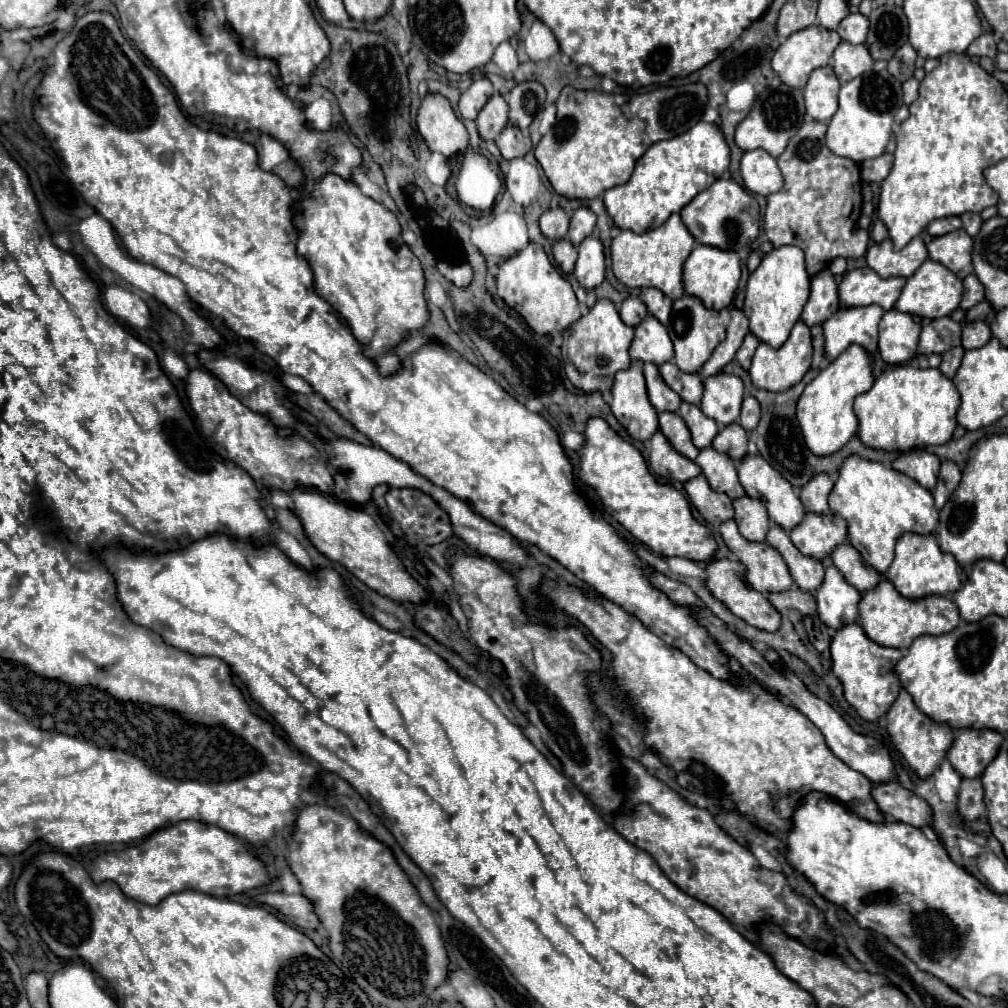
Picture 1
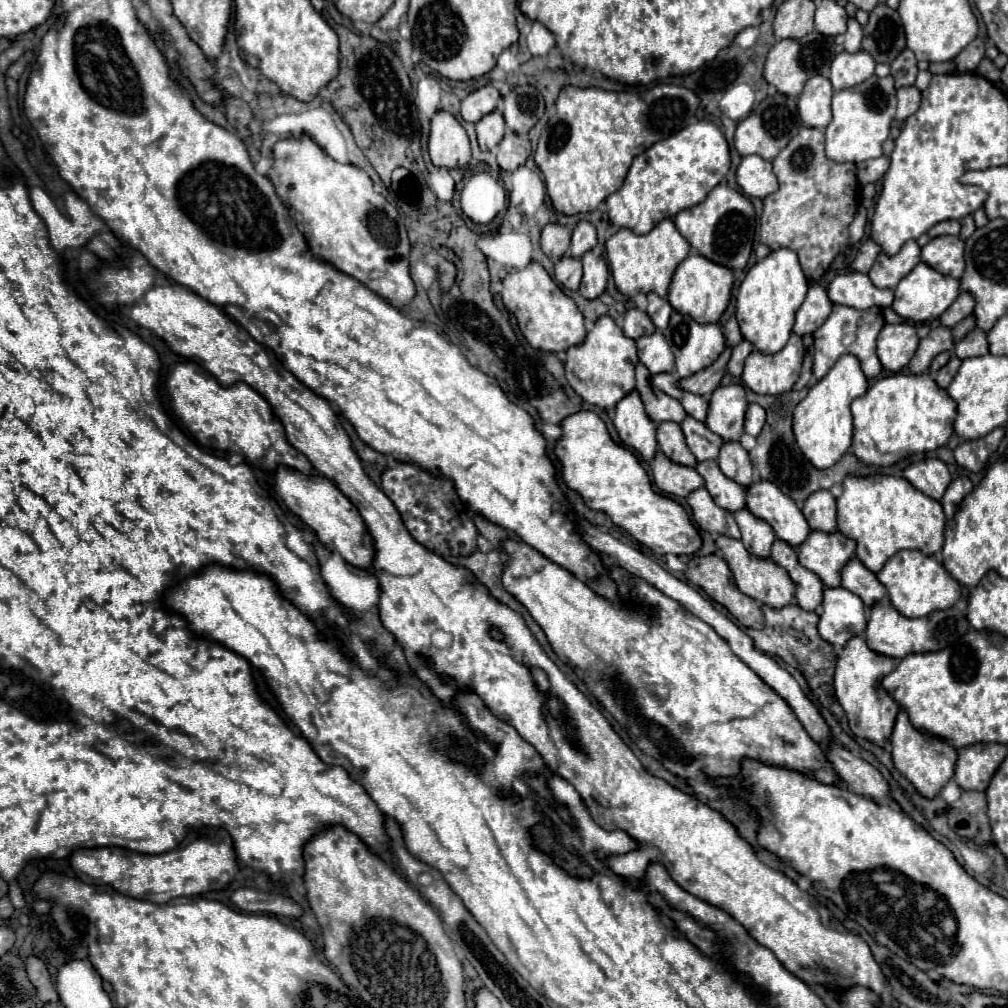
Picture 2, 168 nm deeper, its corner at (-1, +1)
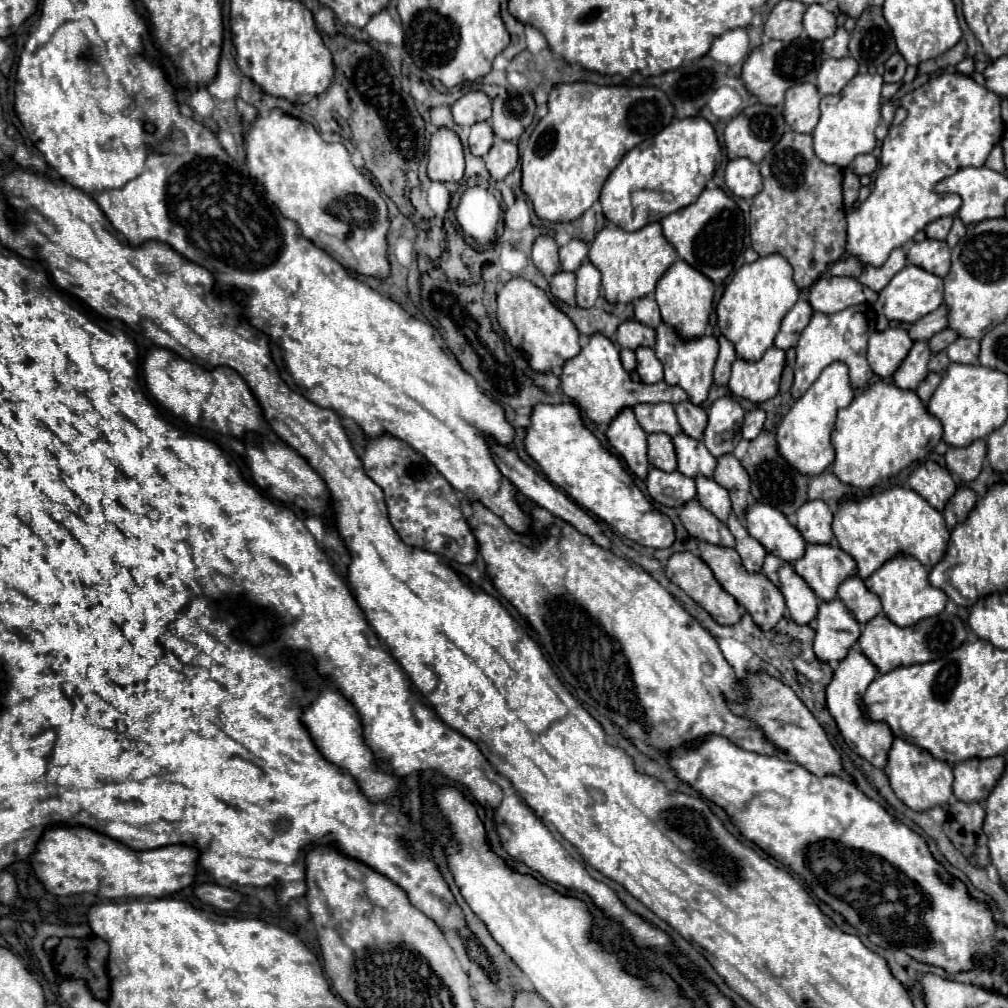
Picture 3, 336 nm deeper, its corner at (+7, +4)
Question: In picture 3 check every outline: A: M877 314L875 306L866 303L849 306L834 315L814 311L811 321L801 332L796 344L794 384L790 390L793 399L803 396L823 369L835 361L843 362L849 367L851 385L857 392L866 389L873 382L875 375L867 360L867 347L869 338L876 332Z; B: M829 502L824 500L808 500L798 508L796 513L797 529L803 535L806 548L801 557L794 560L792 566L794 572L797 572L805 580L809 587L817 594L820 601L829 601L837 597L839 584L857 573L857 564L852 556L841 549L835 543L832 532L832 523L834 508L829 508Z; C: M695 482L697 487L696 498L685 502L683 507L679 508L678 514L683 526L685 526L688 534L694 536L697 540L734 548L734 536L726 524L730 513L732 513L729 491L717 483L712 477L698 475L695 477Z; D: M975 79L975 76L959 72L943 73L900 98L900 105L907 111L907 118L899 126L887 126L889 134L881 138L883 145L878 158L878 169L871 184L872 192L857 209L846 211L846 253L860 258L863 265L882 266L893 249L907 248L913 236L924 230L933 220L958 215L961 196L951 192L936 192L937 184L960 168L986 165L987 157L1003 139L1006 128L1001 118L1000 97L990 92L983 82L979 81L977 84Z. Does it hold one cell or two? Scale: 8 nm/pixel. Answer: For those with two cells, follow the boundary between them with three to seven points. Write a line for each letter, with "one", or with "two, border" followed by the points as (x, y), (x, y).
A: one
B: two, border (834, 542), (820, 543), (807, 544)
C: two, border (696, 498), (703, 506), (725, 522)
D: one

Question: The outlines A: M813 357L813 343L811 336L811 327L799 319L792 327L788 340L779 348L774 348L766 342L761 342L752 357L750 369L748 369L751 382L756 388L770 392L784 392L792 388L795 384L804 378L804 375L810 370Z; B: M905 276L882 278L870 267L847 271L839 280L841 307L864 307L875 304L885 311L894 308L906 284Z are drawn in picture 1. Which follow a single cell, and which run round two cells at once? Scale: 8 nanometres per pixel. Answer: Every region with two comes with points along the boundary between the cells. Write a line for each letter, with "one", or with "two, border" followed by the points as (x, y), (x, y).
A: one
B: one

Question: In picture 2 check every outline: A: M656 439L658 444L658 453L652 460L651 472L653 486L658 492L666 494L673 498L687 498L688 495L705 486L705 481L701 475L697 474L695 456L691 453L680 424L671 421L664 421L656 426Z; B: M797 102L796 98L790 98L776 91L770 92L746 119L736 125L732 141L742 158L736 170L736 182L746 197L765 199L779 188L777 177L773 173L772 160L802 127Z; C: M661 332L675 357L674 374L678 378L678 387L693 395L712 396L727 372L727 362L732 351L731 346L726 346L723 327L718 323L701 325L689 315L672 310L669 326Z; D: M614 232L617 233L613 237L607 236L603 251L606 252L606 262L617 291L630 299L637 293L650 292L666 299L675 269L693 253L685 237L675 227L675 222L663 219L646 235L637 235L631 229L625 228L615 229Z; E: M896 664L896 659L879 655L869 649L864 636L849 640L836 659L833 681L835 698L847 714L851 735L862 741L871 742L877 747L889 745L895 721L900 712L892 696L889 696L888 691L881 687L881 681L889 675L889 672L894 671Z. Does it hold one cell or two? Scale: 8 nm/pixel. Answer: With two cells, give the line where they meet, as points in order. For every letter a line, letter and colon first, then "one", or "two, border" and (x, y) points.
A: two, border (658, 450), (674, 462), (694, 468)
B: two, border (742, 158), (746, 154), (758, 154), (771, 161)
C: two, border (726, 346), (708, 366), (688, 376), (678, 378)
D: one
E: one

